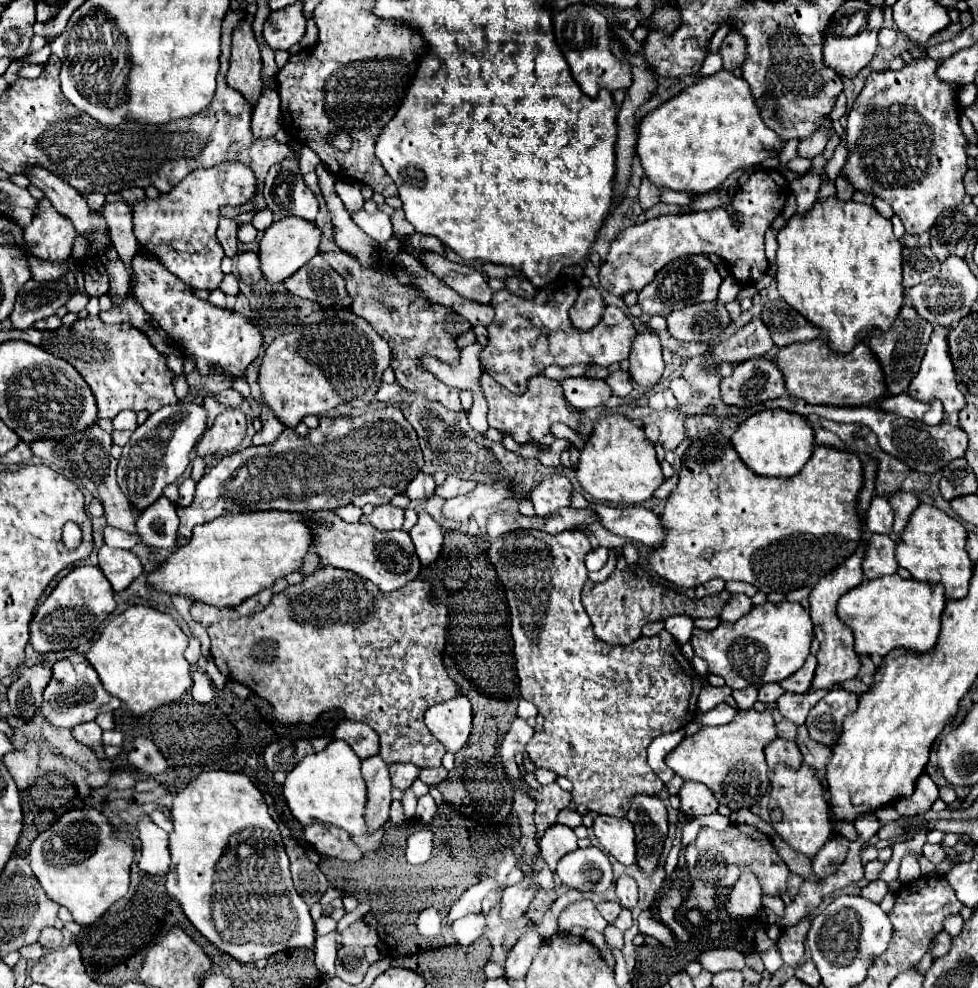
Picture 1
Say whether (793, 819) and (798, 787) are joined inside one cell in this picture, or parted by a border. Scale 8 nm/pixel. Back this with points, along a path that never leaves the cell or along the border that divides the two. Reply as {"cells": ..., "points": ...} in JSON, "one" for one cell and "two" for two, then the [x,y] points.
{"cells":"one","points":[[810,789]]}

